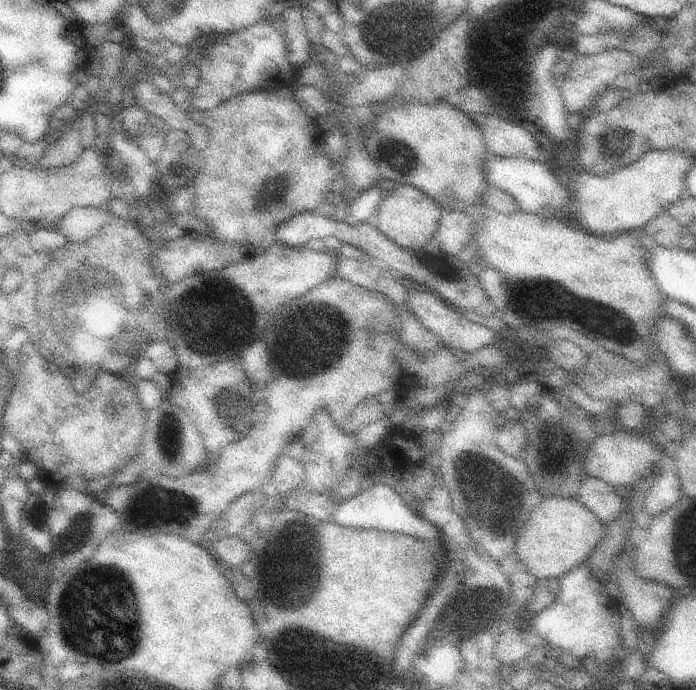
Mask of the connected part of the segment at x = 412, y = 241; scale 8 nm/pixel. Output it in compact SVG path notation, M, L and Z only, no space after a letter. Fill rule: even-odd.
M401 184L391 192L385 192L385 198L377 208L375 228L399 248L421 250L423 246L427 246L427 242L435 240L435 234L439 230L439 220L441 220L441 208L433 198L425 196L421 190L417 190L411 184Z

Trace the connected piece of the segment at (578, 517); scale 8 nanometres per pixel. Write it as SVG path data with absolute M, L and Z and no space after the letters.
M543 496L539 504L529 512L525 524L519 528L515 542L515 560L537 578L561 580L571 568L587 564L595 552L599 540L603 538L603 524L573 498Z

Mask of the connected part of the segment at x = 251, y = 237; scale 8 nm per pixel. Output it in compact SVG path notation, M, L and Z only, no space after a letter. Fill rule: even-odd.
M291 88L235 94L205 112L185 104L187 116L197 126L205 126L211 134L209 146L201 154L201 164L193 182L197 194L195 206L199 208L197 216L209 224L211 238L245 242L255 248L253 254L259 254L275 244L275 222L289 218L297 210L327 210L331 198L329 180L333 180L335 176L343 176L343 164L333 166L331 158L325 156L327 148L323 132L317 128L315 120L305 116L303 110L305 108L295 102Z

